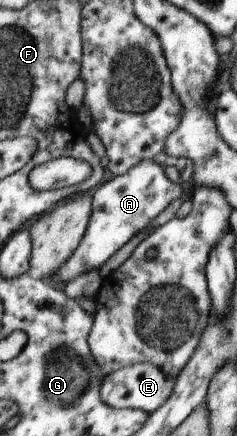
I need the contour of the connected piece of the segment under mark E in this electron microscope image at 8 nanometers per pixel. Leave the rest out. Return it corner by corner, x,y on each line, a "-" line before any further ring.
150,362
132,364
106,375
100,386
100,394
104,402
112,405
112,408
142,409
153,413
171,399
177,380
176,376
168,376
168,372
164,372
164,368
160,368
159,365

